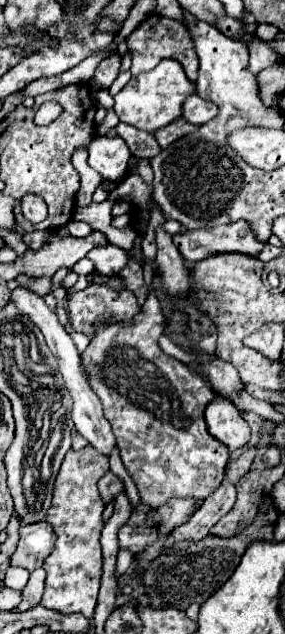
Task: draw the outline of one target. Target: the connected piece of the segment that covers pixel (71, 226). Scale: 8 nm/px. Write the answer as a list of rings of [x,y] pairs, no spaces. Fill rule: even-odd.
[[[70,221],[68,223],[68,231],[72,237],[88,237],[90,233],[94,233],[92,225],[84,223],[84,221]]]

